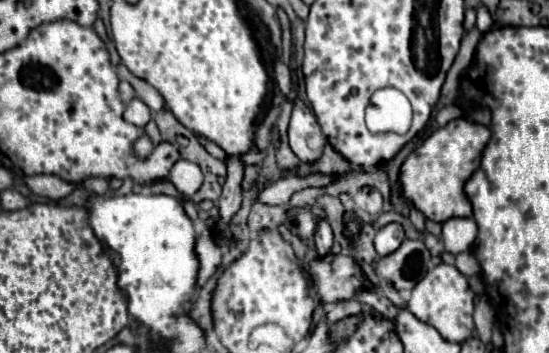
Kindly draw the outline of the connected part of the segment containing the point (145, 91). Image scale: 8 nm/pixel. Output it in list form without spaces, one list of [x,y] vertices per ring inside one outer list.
[[[118,65],[116,69],[118,69],[118,73],[120,73],[124,79],[128,79],[128,81],[132,83],[132,87],[138,91],[138,97],[140,97],[140,99],[150,107],[150,111],[158,113],[158,111],[166,109],[166,103],[164,103],[162,95],[160,95],[154,87],[150,87],[150,85],[148,85],[146,81],[142,81],[142,79],[130,75],[130,73],[124,69],[124,65]]]

